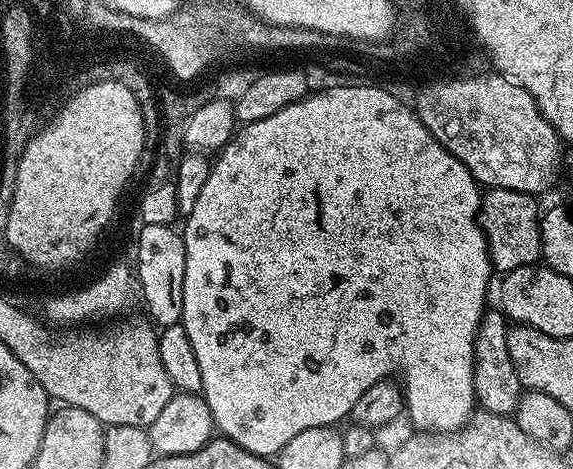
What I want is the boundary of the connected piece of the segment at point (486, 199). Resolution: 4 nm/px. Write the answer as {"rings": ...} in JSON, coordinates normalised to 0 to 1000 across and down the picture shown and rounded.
{"rings":[[[852,401],[839,420],[839,486],[853,525],[862,580],[880,582],[944,552],[944,454],[932,418],[899,403]]]}

